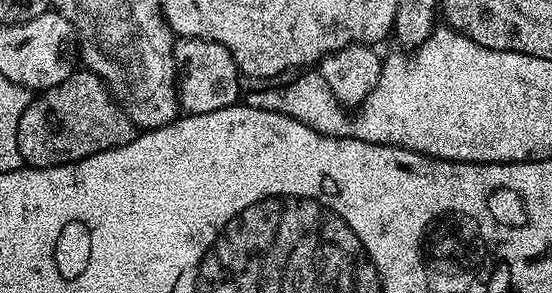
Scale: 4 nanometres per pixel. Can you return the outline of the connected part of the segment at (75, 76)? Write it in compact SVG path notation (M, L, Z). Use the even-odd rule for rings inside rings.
M77 68L58 87L33 96L18 119L18 151L25 166L45 169L65 165L122 147L138 136L132 120L118 107L104 81L89 69Z

